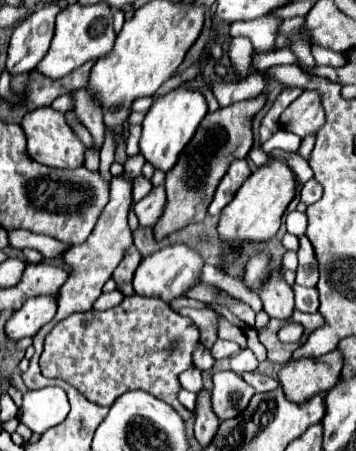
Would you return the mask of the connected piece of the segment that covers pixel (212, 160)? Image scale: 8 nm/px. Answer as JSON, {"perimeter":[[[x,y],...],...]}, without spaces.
{"perimeter":[[[261,93],[255,99],[217,109],[215,113],[207,113],[207,117],[203,117],[199,129],[195,131],[195,137],[187,143],[187,149],[183,149],[183,153],[179,155],[175,169],[171,169],[171,173],[167,173],[165,177],[167,203],[163,215],[153,225],[157,241],[187,227],[189,223],[201,223],[207,217],[207,209],[213,201],[215,189],[221,177],[225,175],[227,167],[231,165],[233,159],[245,159],[251,149],[253,143],[251,119],[263,107],[263,103],[265,103],[265,93]]]}

